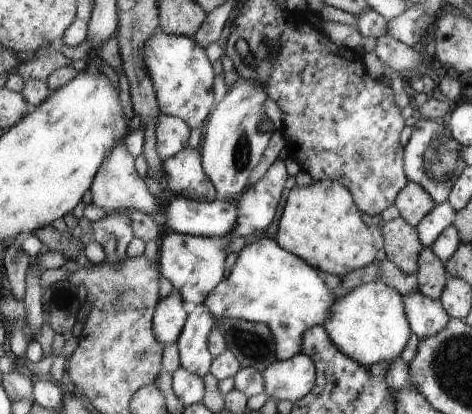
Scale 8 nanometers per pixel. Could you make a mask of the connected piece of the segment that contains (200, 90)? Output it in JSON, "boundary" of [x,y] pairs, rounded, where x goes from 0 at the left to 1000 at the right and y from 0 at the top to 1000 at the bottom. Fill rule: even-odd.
{"boundary":[[[337,72],[307,99],[303,140],[341,273],[388,285],[405,309],[428,307],[445,263],[453,261],[449,200],[458,186],[428,111],[407,92]]]}

